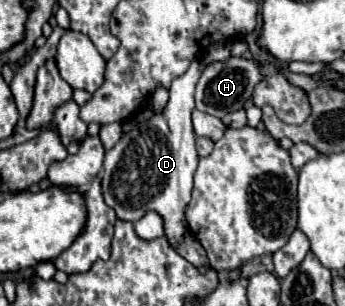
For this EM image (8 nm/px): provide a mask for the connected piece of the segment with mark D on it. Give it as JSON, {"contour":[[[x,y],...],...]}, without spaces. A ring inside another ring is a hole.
{"contour":[[[192,61],[190,69],[182,77],[176,77],[172,81],[170,101],[168,101],[168,107],[162,111],[162,115],[156,113],[150,123],[124,135],[110,151],[106,151],[106,157],[104,157],[104,171],[102,171],[104,201],[116,211],[118,219],[124,219],[124,221],[134,221],[134,217],[142,217],[146,211],[158,211],[164,217],[166,237],[172,247],[176,247],[178,241],[182,241],[182,233],[186,231],[184,207],[186,207],[186,201],[190,201],[192,177],[194,177],[194,169],[198,165],[196,137],[194,137],[190,113],[194,111],[194,87],[196,87],[200,75],[202,75],[202,63]]]}

